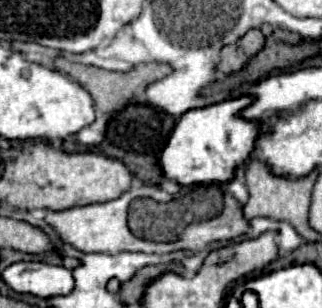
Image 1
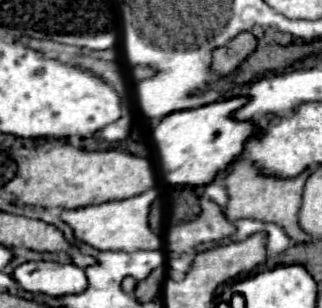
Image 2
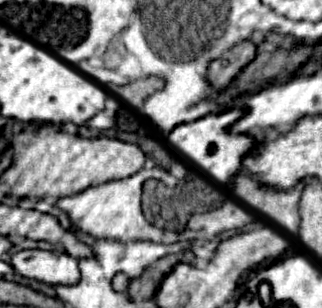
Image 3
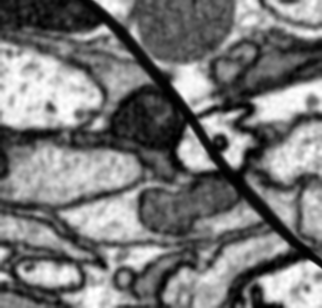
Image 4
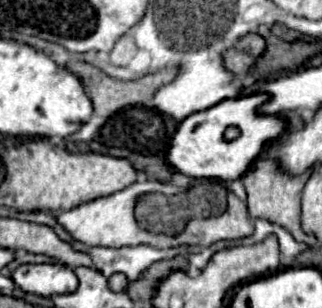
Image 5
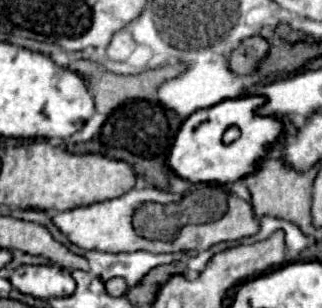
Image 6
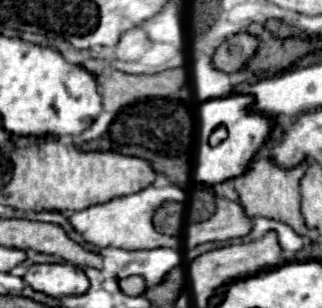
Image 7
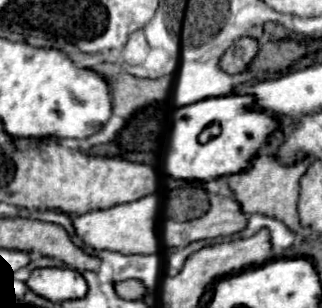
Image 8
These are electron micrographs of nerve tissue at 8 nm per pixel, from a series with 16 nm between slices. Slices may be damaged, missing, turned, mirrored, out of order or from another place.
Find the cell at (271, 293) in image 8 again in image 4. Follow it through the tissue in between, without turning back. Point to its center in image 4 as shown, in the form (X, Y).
(300, 297)

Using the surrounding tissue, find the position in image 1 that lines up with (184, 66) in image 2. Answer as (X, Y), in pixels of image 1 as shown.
(197, 64)

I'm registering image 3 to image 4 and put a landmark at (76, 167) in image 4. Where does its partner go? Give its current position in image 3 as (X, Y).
(83, 156)

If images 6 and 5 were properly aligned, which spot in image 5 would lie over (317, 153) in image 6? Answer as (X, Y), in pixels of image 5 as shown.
(316, 153)

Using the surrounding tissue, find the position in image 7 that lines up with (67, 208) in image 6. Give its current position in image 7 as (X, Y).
(83, 207)

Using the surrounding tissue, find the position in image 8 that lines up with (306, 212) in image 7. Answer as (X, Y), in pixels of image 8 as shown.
(302, 209)

